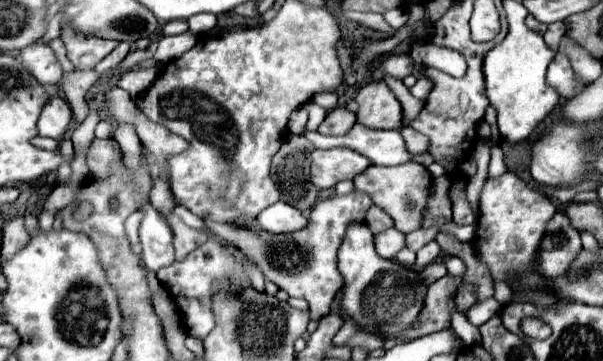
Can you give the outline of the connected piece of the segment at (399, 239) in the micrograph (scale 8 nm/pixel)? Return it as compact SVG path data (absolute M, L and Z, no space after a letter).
M390 228L378 236L374 236L376 250L382 258L394 258L404 246L406 246L406 236L398 232L396 228Z

